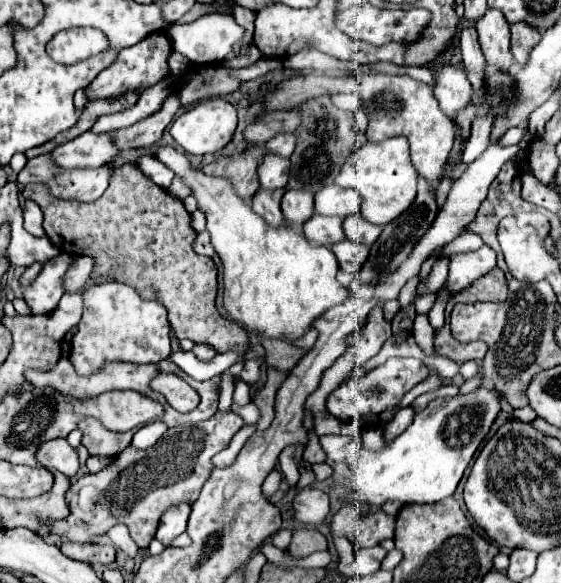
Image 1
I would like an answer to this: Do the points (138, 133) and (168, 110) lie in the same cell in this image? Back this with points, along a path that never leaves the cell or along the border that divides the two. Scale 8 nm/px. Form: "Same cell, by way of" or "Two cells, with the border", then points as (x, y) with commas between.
Same cell, by way of (152, 123)

